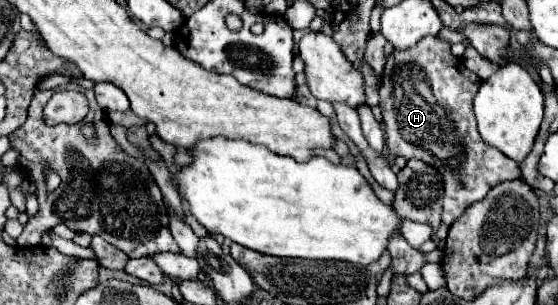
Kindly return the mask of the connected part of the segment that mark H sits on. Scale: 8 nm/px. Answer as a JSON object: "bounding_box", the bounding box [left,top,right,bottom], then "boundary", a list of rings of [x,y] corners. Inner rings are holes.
{"bounding_box":[380,37,522,225],"boundary":[[[424,37],[408,49],[392,49],[382,75],[380,109],[388,151],[404,159],[426,161],[440,171],[446,191],[442,211],[446,225],[452,225],[474,201],[484,199],[494,185],[522,177],[518,163],[486,147],[478,135],[472,101],[480,83],[478,75],[454,57],[450,43],[440,37]]]}

